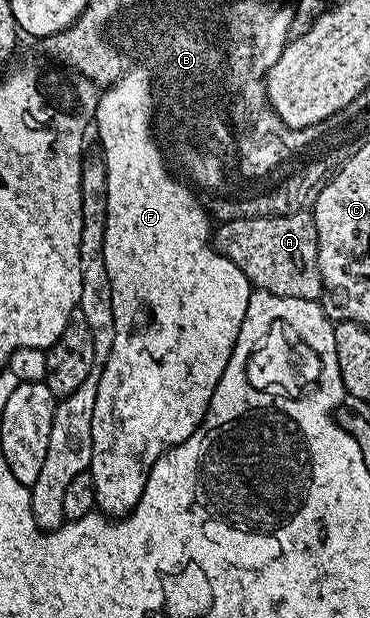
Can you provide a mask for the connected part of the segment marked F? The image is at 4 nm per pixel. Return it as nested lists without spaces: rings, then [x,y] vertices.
[[[128,68],[123,76],[103,92],[103,98],[95,109],[95,125],[99,128],[99,141],[103,144],[101,156],[107,168],[107,214],[105,215],[105,271],[109,271],[109,283],[113,291],[113,347],[109,351],[109,359],[103,364],[101,383],[97,383],[97,403],[93,403],[93,455],[89,470],[95,488],[95,503],[98,512],[111,519],[122,519],[135,508],[141,499],[141,491],[145,491],[147,472],[157,463],[162,453],[175,445],[185,443],[193,431],[202,423],[207,414],[209,403],[213,399],[213,391],[225,375],[225,367],[233,355],[233,347],[237,343],[237,335],[241,331],[241,323],[245,319],[245,311],[249,307],[249,299],[253,292],[250,279],[243,274],[241,267],[220,255],[213,244],[213,221],[205,205],[199,202],[200,194],[186,180],[178,181],[167,170],[167,161],[163,158],[164,150],[153,132],[153,110],[155,97],[152,92],[152,74],[146,68]]]

